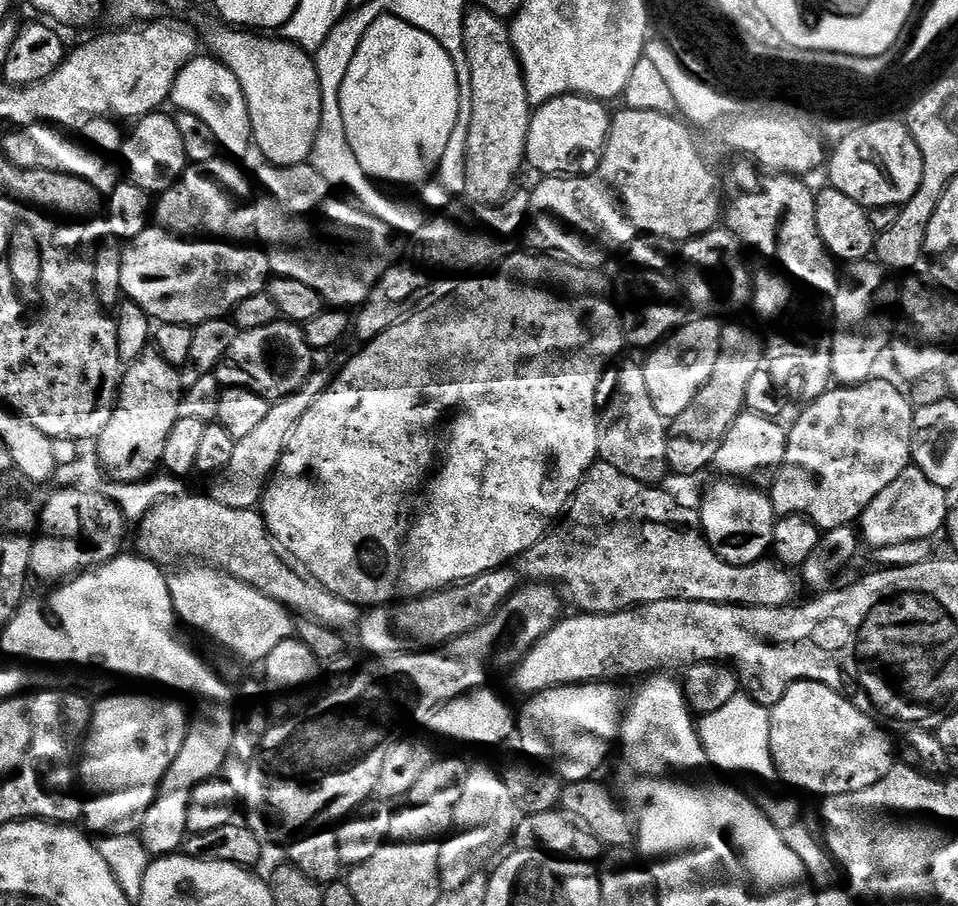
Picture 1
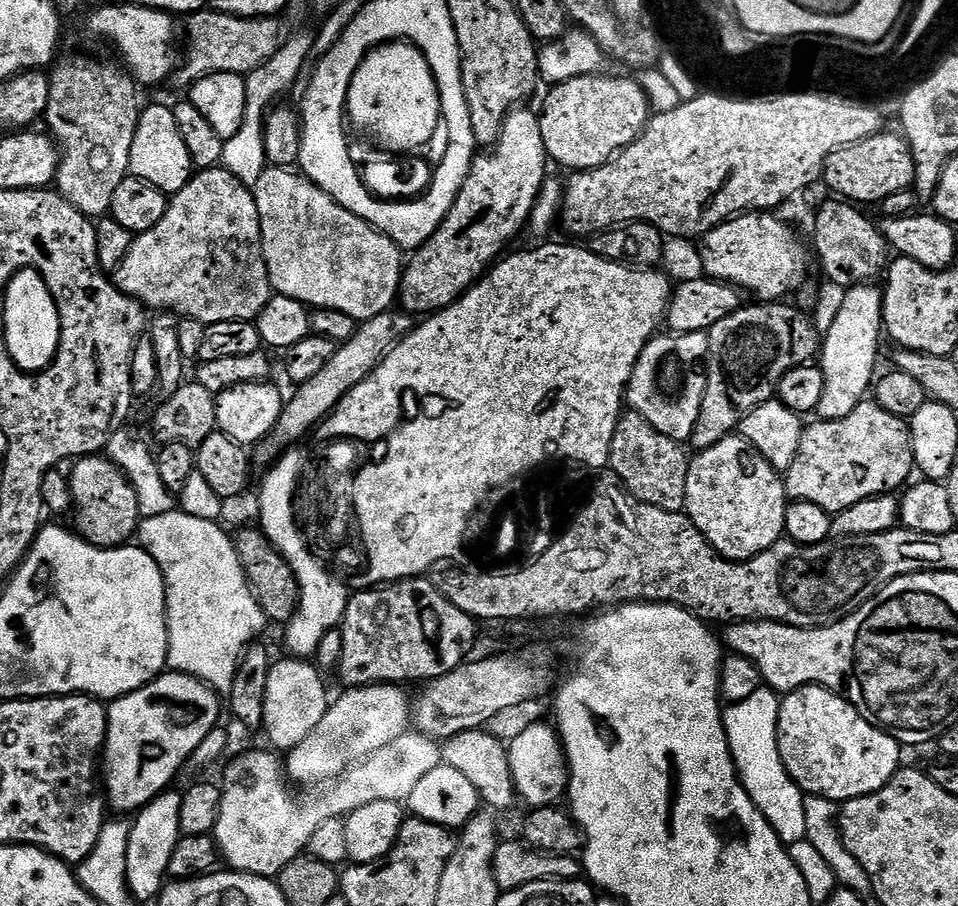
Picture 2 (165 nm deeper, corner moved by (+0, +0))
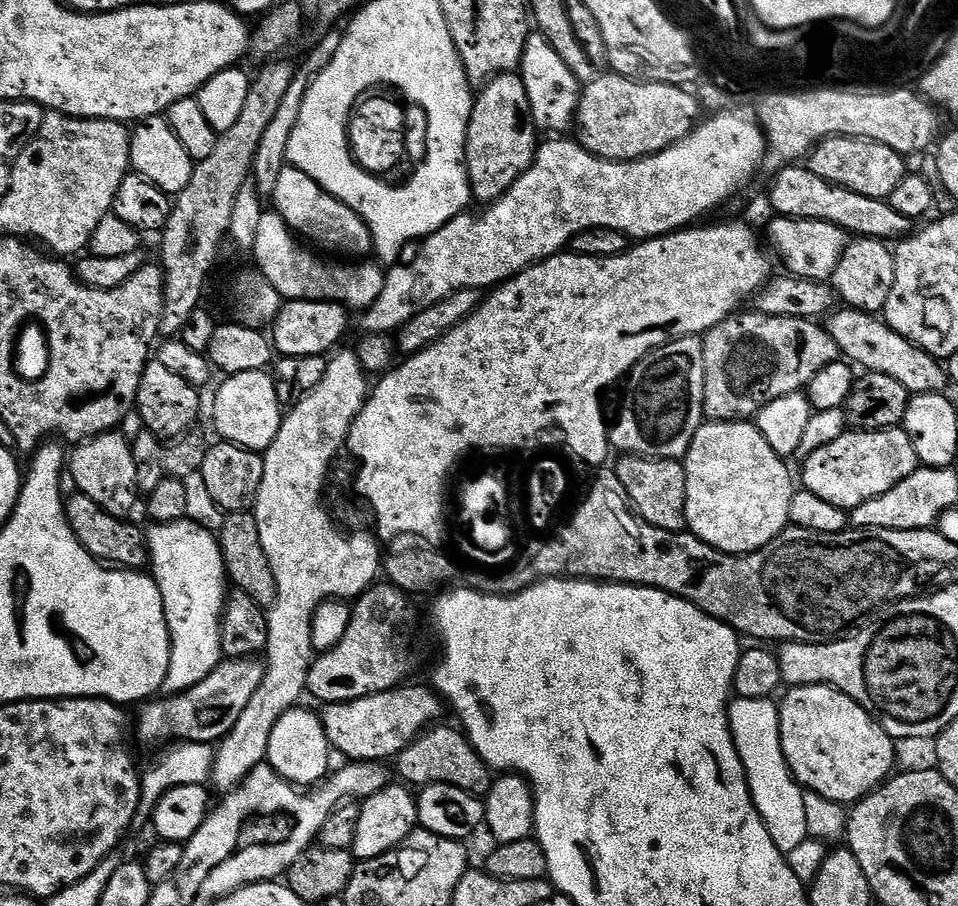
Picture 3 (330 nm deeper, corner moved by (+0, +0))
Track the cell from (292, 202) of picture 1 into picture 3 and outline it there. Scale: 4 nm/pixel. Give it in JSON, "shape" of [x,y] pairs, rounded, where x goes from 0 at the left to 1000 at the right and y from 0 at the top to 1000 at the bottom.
{"shape":[[[277,232],[273,236],[273,243],[269,245],[269,260],[261,278],[262,281],[267,281],[266,295],[297,332],[344,331],[364,342],[383,342],[395,329],[395,325],[399,325],[402,297],[396,290],[356,289],[351,285],[338,288],[339,284],[333,277],[314,268],[309,257],[287,232]]]}

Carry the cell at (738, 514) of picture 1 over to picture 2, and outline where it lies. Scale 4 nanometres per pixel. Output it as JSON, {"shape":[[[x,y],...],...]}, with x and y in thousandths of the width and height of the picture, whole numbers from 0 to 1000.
{"shape":[[[771,479],[759,481],[754,488],[749,488],[732,499],[727,499],[718,509],[716,550],[714,551],[716,568],[722,573],[727,584],[738,594],[740,600],[747,606],[748,610],[759,616],[759,618],[782,618],[784,614],[789,614],[791,610],[797,609],[804,603],[812,599],[818,592],[818,573],[820,572],[820,563],[823,562],[824,555],[823,544],[818,542],[818,530],[816,529],[815,522],[810,521],[808,514],[804,514],[804,510],[800,510],[800,506],[795,506],[795,501],[791,501],[789,493]]]}

